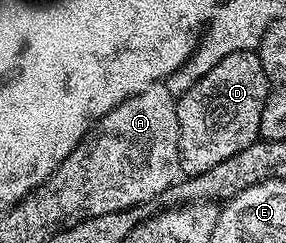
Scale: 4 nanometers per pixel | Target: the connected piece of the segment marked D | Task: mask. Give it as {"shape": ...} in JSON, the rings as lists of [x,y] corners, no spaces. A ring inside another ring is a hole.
{"shape":[[[244,51],[225,55],[207,72],[189,91],[181,94],[175,102],[177,107],[177,123],[179,124],[179,172],[188,177],[196,177],[209,167],[217,167],[217,163],[225,163],[237,155],[237,151],[245,151],[245,147],[260,140],[261,111],[265,107],[265,99],[269,92],[269,82],[261,67],[258,52]]]}

